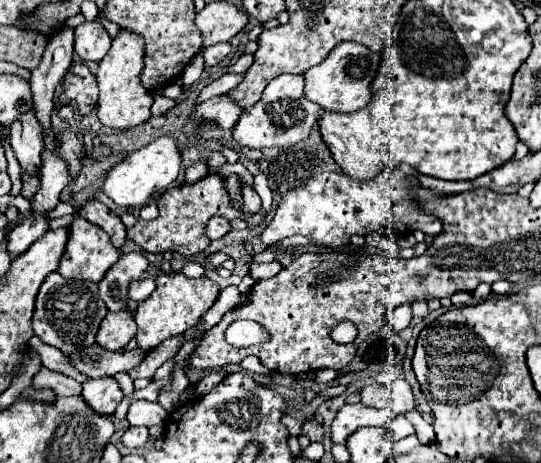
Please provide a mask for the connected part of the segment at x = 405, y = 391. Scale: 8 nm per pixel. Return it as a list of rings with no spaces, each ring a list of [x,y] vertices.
[[[394,380],[390,392],[392,392],[392,410],[396,414],[414,410],[414,394],[410,392],[410,384],[406,380]]]

